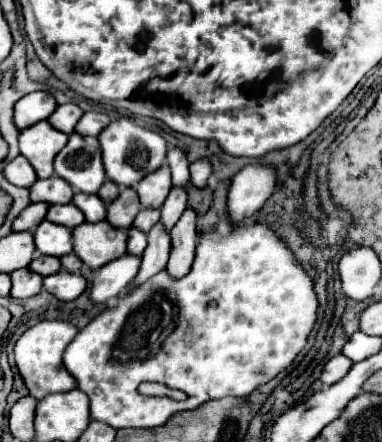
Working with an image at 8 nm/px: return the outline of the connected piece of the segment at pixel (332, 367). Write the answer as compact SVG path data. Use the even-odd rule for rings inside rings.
M336 355L336 357L332 357L332 359L326 363L326 367L324 367L322 375L320 375L320 381L322 381L324 385L334 385L338 379L342 379L342 377L348 373L348 369L350 369L352 365L354 365L354 361L350 361L348 357Z

